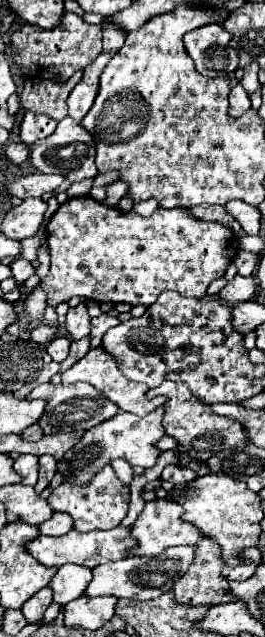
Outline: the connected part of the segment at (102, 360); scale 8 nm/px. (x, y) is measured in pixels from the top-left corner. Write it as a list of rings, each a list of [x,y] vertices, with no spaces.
[[[92,348],[82,360],[78,360],[70,370],[62,372],[62,384],[74,384],[74,382],[88,382],[92,384],[100,394],[108,396],[108,400],[112,400],[122,412],[130,412],[130,414],[136,414],[136,416],[146,416],[148,412],[152,412],[156,406],[162,406],[166,400],[164,396],[156,396],[156,398],[148,398],[146,392],[148,392],[148,386],[146,384],[140,384],[140,382],[132,382],[128,378],[122,376],[114,356],[110,356],[106,350],[102,348]]]

